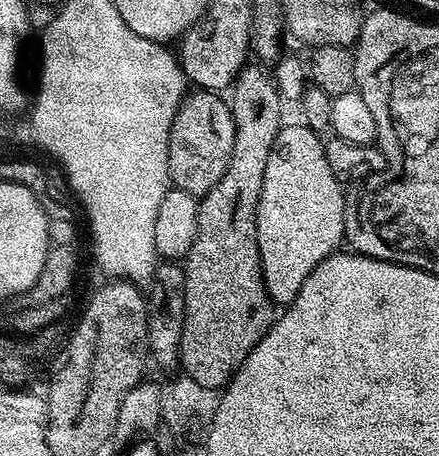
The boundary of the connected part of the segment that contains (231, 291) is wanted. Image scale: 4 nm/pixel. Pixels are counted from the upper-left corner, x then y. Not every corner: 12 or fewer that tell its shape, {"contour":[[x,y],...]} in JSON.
{"contour":[[247,64],[184,259],[181,369],[217,391],[272,328],[258,201],[284,101]]}

